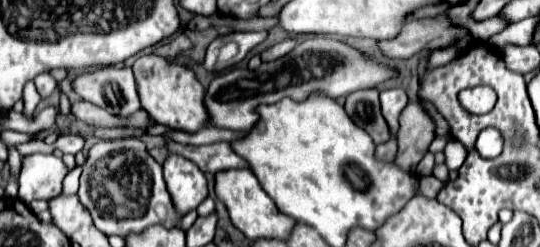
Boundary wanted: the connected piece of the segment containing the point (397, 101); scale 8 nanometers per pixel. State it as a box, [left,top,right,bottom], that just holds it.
[381,87,407,135]

